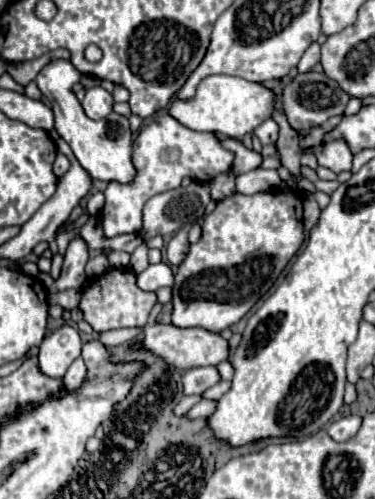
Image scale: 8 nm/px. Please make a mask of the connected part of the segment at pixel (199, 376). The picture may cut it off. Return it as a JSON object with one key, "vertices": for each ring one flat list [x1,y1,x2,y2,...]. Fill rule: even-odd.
{"vertices":[[197,367,183,373,183,395,201,395,205,389,219,381,215,367]]}

